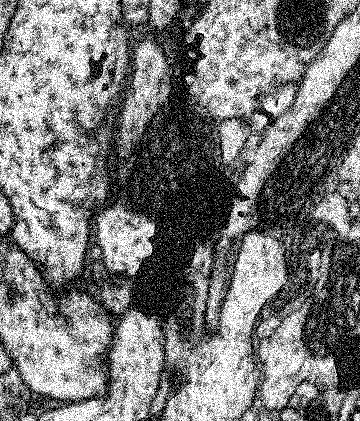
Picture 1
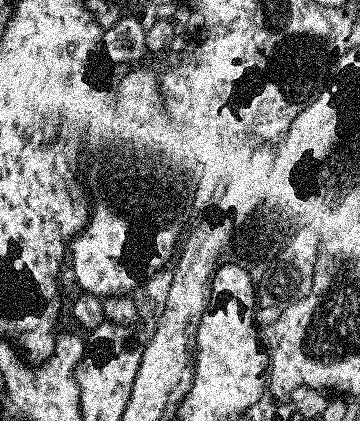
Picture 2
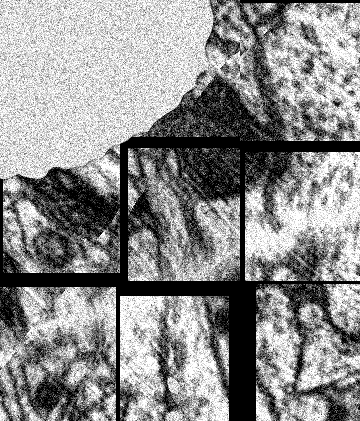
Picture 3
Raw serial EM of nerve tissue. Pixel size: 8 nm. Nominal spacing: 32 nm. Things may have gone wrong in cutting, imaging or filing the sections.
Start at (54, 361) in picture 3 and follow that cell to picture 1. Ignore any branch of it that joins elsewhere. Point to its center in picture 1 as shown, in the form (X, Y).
(305, 393)

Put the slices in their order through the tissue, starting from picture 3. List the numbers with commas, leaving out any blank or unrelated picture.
3, 2, 1

